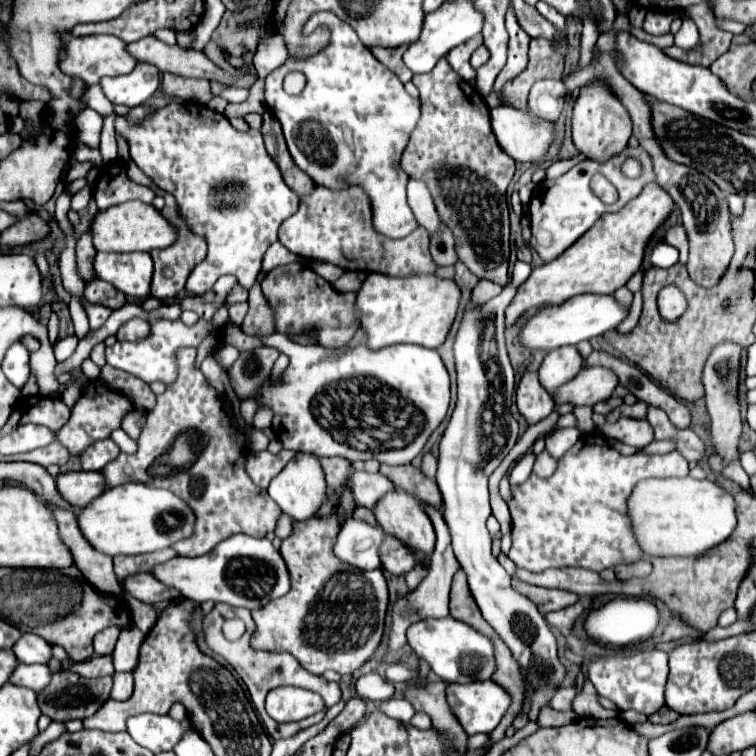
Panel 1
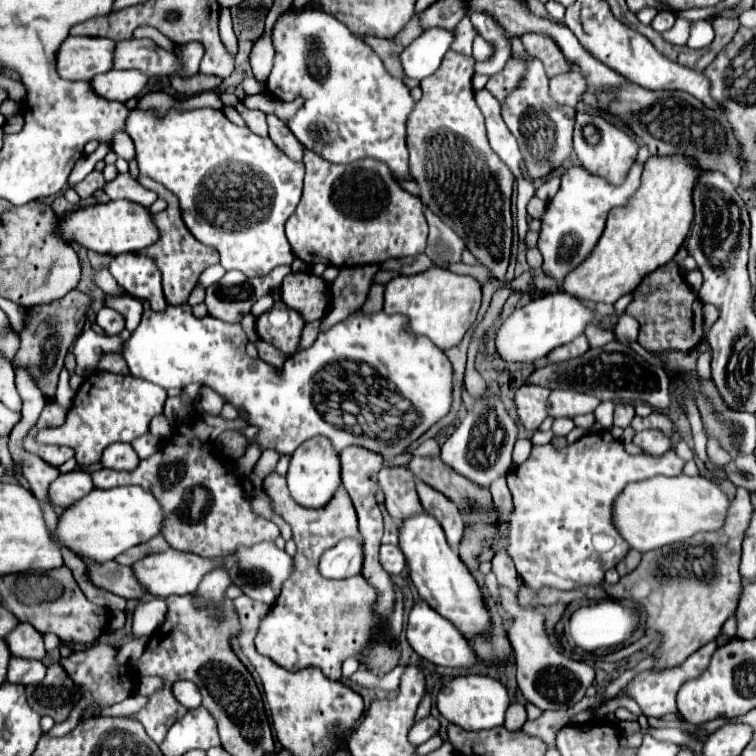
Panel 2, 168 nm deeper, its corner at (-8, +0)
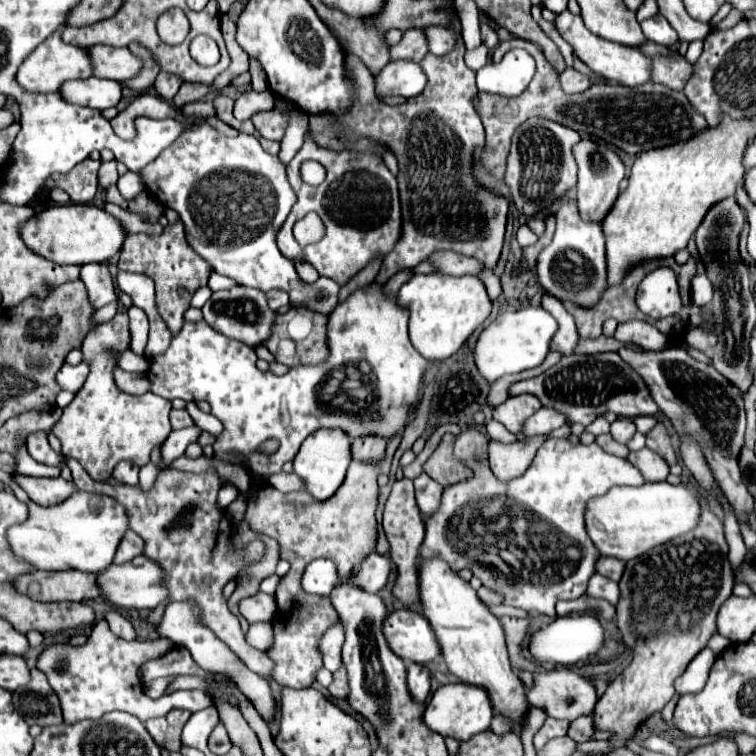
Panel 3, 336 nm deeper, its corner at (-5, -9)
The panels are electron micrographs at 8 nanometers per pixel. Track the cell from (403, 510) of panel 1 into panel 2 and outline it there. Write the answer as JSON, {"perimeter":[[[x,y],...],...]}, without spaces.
{"perimeter":[[[421,513],[417,517],[405,519],[399,525],[399,547],[407,557],[411,581],[415,583],[421,599],[431,609],[449,619],[469,639],[473,639],[479,631],[485,631],[489,627],[489,613],[483,603],[481,589],[467,571],[467,567],[461,563],[459,555],[447,545],[443,529],[439,521],[435,521],[435,517]]]}

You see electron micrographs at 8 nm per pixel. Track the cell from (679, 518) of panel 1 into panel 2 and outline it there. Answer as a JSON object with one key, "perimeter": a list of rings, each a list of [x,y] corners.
{"perimeter":[[[701,475],[677,477],[651,477],[645,481],[629,483],[613,503],[613,521],[623,539],[641,553],[659,549],[691,539],[695,533],[715,531],[723,527],[731,501],[713,479]]]}

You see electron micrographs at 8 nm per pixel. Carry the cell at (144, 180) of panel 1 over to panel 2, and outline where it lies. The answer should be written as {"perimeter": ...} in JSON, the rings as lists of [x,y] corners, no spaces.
{"perimeter":[[[139,175],[137,181],[139,181],[143,187],[155,191],[159,197],[163,197],[163,199],[167,201],[167,209],[155,215],[155,223],[157,223],[157,227],[161,229],[161,239],[159,239],[155,245],[151,245],[151,247],[141,249],[139,253],[151,257],[151,259],[157,263],[157,267],[161,269],[161,275],[163,275],[163,291],[165,291],[167,303],[171,303],[171,305],[187,303],[187,297],[189,297],[189,293],[195,289],[199,275],[201,275],[209,265],[219,263],[219,253],[217,253],[213,247],[207,247],[207,245],[199,243],[199,241],[189,233],[189,229],[183,225],[183,219],[181,219],[179,199],[177,199],[169,189],[165,189],[165,187],[159,185],[157,181],[151,181],[149,177],[143,177],[143,175]]]}

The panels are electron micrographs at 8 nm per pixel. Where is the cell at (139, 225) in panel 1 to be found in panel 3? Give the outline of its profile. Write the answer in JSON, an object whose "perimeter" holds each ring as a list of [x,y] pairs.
{"perimeter":[[[66,204],[46,208],[32,216],[28,222],[20,224],[20,236],[34,254],[40,254],[42,258],[48,258],[56,264],[80,266],[110,260],[126,240],[126,234],[118,220],[90,204]]]}

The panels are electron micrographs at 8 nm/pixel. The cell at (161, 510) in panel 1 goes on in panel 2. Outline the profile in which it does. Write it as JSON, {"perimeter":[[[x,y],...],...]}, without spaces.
{"perimeter":[[[113,487],[107,491],[93,489],[87,497],[79,499],[73,507],[67,507],[59,517],[55,543],[67,545],[79,557],[91,557],[99,563],[115,559],[119,553],[141,545],[163,529],[163,509],[155,497],[141,487]]]}

